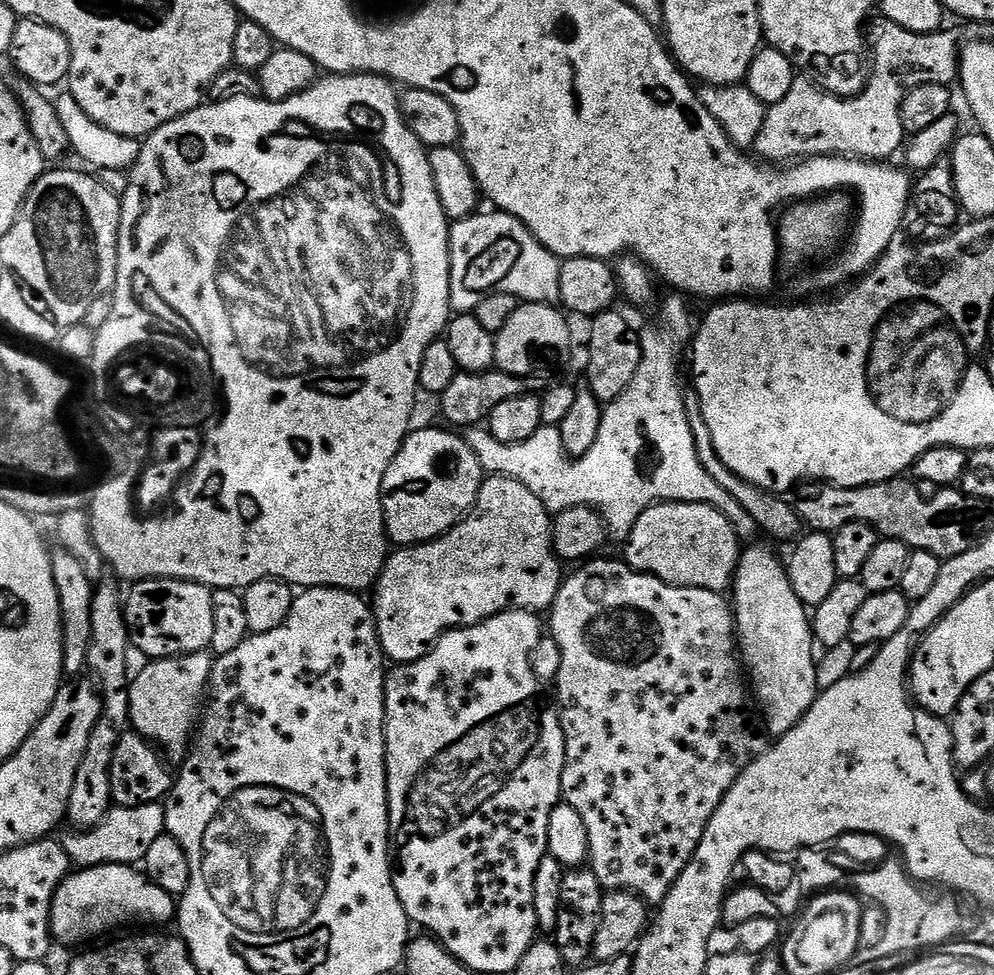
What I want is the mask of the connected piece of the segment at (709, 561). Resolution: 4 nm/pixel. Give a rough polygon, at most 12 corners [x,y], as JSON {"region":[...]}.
{"region":[[655,504],[623,559],[724,594],[742,541],[708,504]]}

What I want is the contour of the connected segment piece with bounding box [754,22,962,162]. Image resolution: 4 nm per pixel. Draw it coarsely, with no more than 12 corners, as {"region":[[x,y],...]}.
{"region":[[885,23],[861,92],[796,78],[764,113],[764,162],[891,161],[914,86],[951,85],[954,33]]}

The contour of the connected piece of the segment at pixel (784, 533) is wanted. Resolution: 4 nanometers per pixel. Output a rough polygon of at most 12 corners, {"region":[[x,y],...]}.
{"region":[[695,391],[684,406],[698,462],[772,540],[799,540],[795,503],[718,458]]}

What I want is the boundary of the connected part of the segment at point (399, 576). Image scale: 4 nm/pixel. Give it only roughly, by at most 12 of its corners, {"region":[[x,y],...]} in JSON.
{"region":[[489,475],[449,532],[397,547],[370,600],[385,657],[551,609],[553,517]]}

